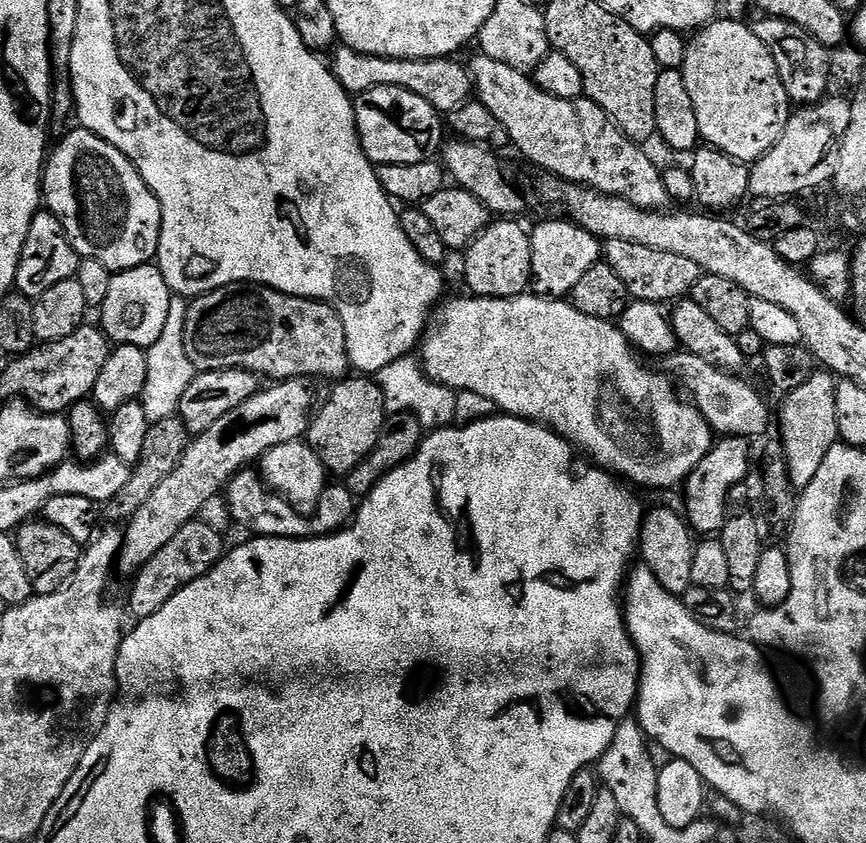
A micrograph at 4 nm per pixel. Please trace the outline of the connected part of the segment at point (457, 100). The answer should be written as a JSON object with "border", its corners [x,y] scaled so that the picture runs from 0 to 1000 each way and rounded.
{"border":[[[393,55],[387,58],[388,68],[381,71],[381,79],[388,88],[388,96],[403,112],[415,112],[432,102],[454,100],[461,104],[472,104],[492,116],[510,135],[521,135],[533,123],[542,122],[547,109],[545,87],[530,76],[530,70],[507,66],[500,71],[461,71],[450,66],[425,65],[411,62],[404,56]]]}

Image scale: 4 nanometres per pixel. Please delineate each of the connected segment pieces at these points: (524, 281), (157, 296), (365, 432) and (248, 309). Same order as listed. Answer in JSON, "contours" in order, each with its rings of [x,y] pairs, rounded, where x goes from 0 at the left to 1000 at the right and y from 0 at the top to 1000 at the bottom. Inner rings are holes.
{"contours":[[[[573,259],[557,279],[542,289],[536,304],[536,327],[546,348],[552,351],[589,353],[611,345],[614,331],[614,282],[596,259]],[[611,337],[611,342],[610,342]]],[[[174,312],[140,319],[130,326],[126,348],[113,368],[115,388],[135,409],[150,408],[167,415],[176,413],[192,387],[200,350],[184,314]]],[[[420,444],[403,445],[385,460],[388,461],[383,471],[375,479],[373,476],[361,492],[353,520],[385,561],[401,562],[409,559],[436,529],[436,520],[443,514],[446,476],[438,454]]],[[[294,335],[258,337],[255,342],[225,352],[217,363],[215,396],[221,416],[227,423],[255,422],[260,433],[284,437],[307,448],[311,446],[314,453],[374,445],[388,453],[404,441],[402,393],[397,389],[396,375],[382,359],[336,351],[334,346]]]]}

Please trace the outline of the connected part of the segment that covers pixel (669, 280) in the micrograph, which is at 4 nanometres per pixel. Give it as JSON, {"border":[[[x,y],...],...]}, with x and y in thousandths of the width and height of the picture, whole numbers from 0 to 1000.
{"border":[[[726,285],[701,286],[700,312],[711,321],[714,330],[718,330],[718,335],[723,335],[726,352],[758,359],[781,358],[793,352],[811,326],[811,319],[806,311],[801,311],[801,306],[778,301],[774,297],[760,297],[755,292],[741,292],[741,287]]]}

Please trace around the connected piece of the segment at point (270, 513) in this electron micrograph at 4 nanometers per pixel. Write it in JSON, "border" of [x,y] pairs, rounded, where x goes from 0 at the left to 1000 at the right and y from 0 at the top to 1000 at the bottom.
{"border":[[[291,553],[274,560],[273,566],[263,573],[261,597],[266,604],[267,616],[288,622],[296,636],[344,636],[348,638],[378,636],[393,630],[394,626],[401,626],[406,620],[413,601],[412,590],[406,587],[401,573],[383,572],[374,580],[372,591],[364,598],[361,607],[365,609],[361,612],[355,612],[351,609],[355,606],[338,598],[333,588],[306,573],[301,561]]]}

